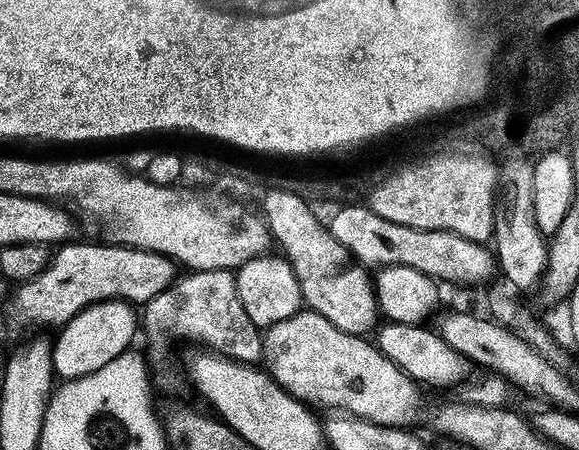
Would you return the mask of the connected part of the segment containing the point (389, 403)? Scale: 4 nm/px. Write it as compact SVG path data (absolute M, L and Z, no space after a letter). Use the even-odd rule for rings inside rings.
M308 307L302 308L300 312L291 315L290 318L283 319L281 322L277 322L269 328L266 328L263 333L263 340L265 343L265 351L263 354L264 368L273 380L279 382L291 396L297 398L299 401L310 403L315 407L318 407L317 405L326 405L327 408L333 409L329 411L344 411L350 417L361 417L364 421L370 421L376 425L391 425L394 427L408 426L408 421L417 413L418 382L412 381L394 361L387 359L387 355L383 355L381 350L377 348L372 340L366 339L364 336L355 333L339 331L339 327L335 327L335 323L323 319L323 315L319 315L314 309Z

